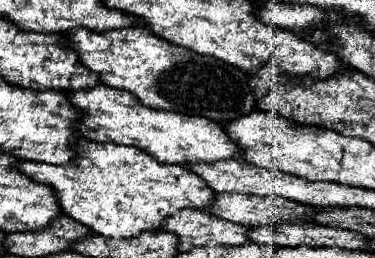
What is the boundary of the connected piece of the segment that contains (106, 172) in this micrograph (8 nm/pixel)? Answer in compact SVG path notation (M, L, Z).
M88 139L78 143L78 163L48 165L22 161L20 171L38 183L54 187L60 207L68 217L98 235L114 239L128 239L142 231L158 231L166 225L166 219L180 209L208 209L216 199L208 183L188 167L158 163L152 155L136 147Z

